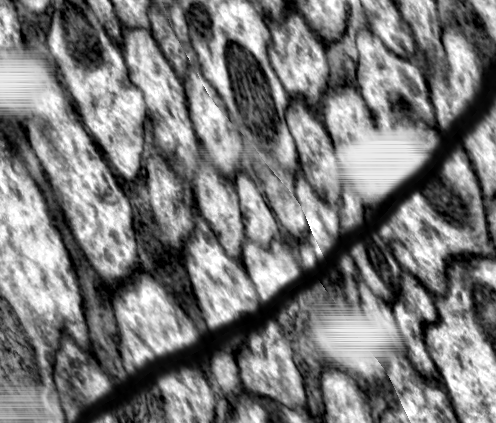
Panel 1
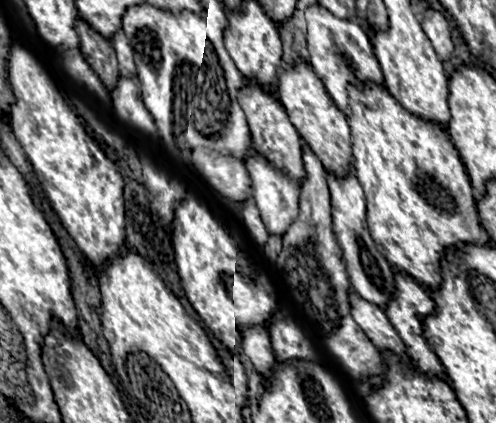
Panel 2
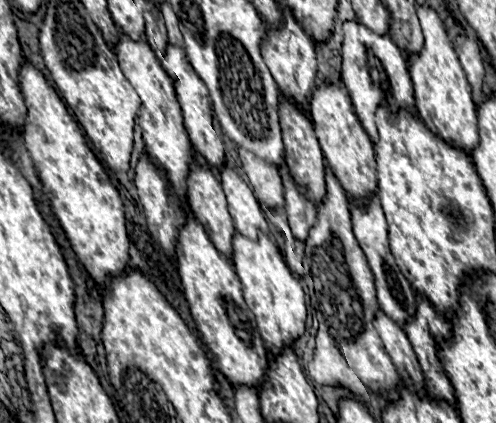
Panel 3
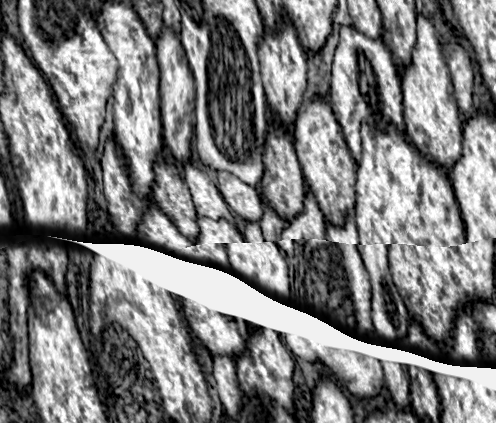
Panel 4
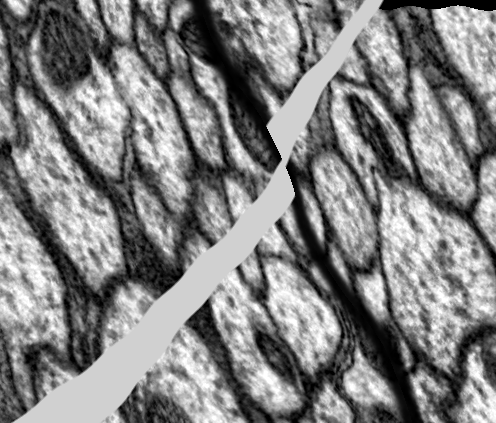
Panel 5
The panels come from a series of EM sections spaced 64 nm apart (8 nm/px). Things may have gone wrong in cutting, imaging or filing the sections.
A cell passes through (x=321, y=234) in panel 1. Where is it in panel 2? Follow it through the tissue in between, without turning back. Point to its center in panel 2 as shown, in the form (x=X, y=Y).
(x=278, y=196)

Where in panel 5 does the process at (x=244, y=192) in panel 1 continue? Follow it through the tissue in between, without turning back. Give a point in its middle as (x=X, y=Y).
(x=270, y=242)

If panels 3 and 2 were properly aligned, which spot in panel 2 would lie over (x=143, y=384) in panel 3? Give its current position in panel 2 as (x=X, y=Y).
(x=145, y=371)

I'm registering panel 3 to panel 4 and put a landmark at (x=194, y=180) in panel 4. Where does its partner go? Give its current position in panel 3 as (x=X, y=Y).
(x=230, y=190)

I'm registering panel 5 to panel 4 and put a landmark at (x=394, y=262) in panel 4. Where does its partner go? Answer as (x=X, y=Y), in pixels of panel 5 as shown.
(x=395, y=304)

